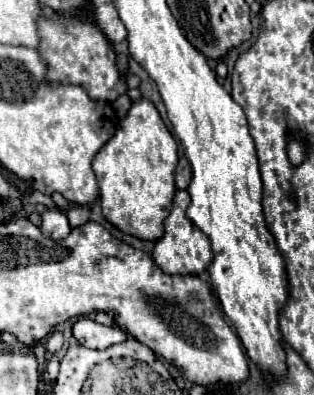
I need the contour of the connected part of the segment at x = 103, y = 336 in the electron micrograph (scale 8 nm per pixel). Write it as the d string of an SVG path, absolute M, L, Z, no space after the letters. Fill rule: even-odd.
M91 318L77 320L73 324L73 334L75 334L77 342L81 342L93 350L105 350L105 348L111 348L113 344L121 344L129 338L129 334L123 328L119 328L115 324L103 326Z

